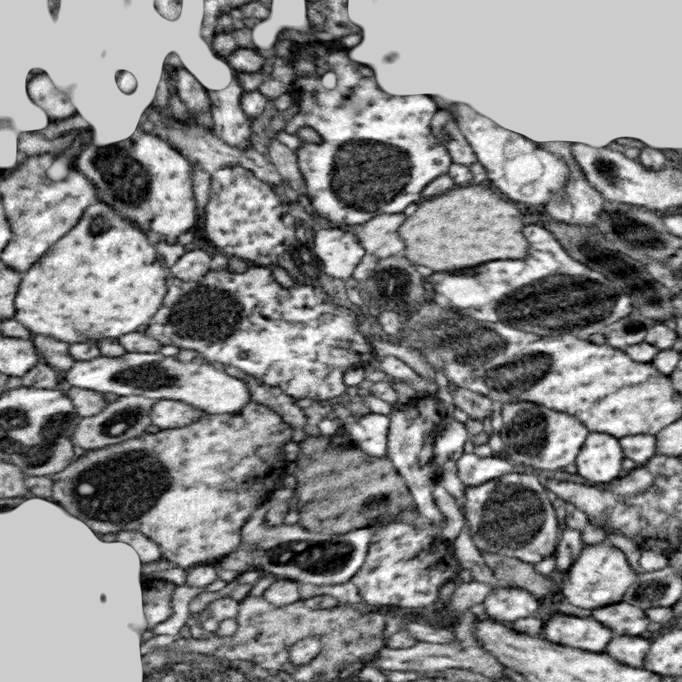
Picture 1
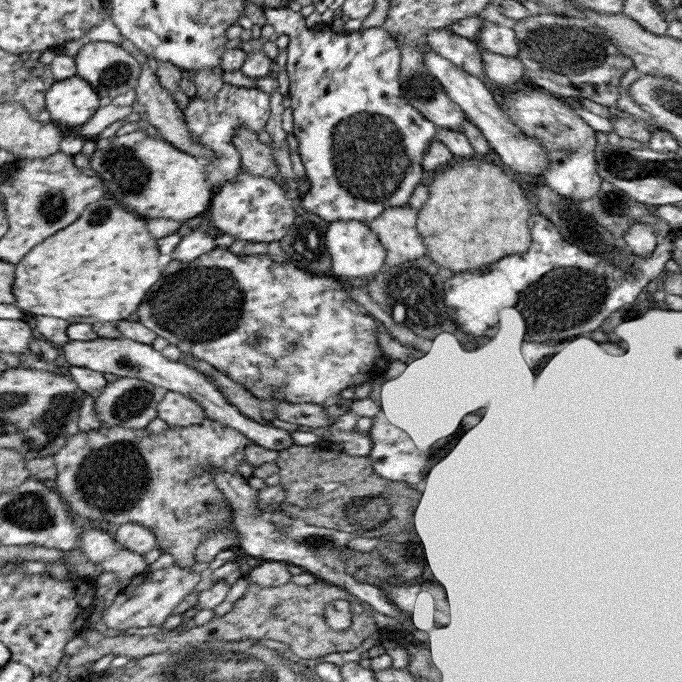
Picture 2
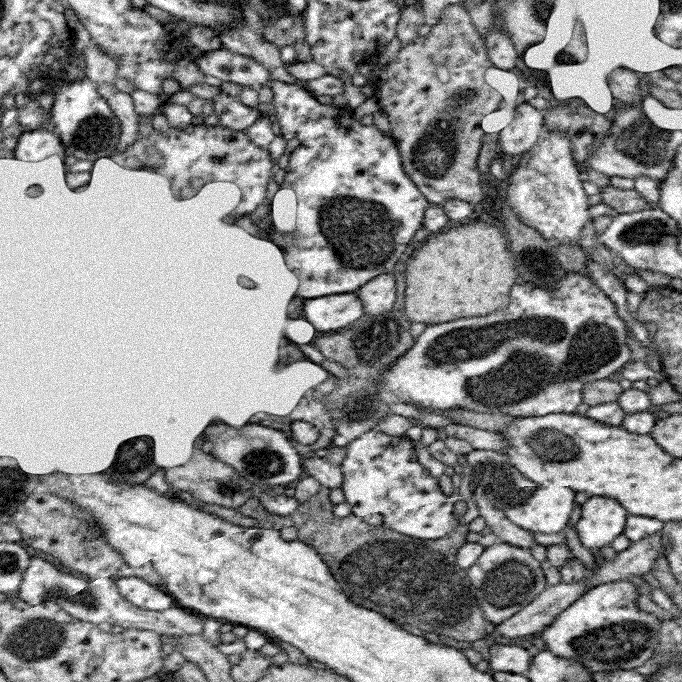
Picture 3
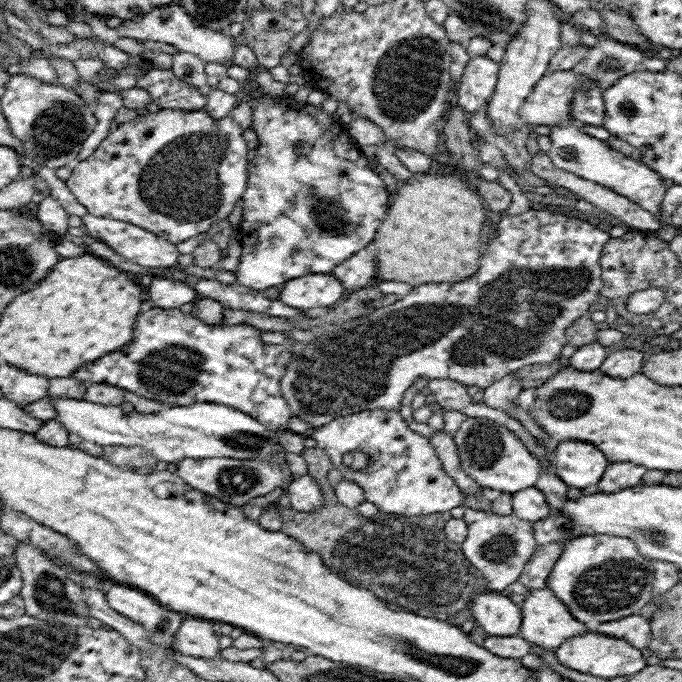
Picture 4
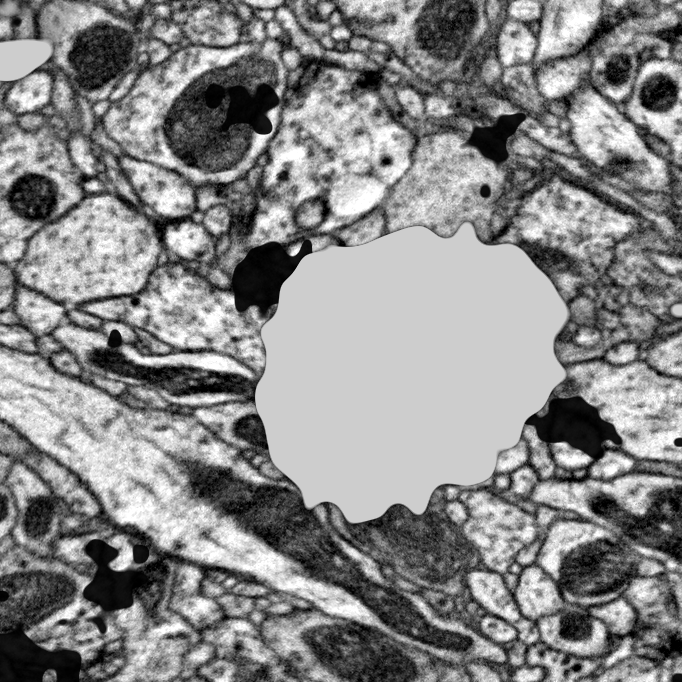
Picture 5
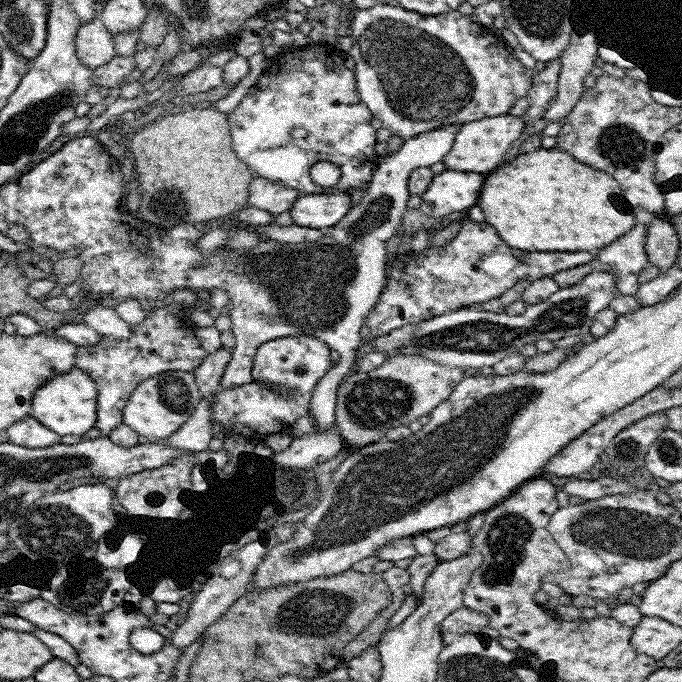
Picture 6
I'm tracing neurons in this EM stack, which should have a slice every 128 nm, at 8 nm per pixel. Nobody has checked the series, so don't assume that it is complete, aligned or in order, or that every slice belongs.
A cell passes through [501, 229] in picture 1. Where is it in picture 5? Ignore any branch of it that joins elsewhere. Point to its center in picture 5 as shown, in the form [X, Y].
[447, 202]

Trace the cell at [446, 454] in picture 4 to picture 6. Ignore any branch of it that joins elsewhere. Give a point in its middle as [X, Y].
[207, 375]

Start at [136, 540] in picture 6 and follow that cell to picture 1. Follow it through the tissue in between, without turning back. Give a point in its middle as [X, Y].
[575, 632]

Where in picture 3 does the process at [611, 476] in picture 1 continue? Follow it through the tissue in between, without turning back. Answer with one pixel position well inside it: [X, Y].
[602, 521]

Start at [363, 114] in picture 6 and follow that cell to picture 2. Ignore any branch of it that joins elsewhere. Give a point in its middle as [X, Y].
[334, 89]

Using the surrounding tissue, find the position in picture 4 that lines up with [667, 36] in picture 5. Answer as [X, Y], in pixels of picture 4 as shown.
[629, 47]

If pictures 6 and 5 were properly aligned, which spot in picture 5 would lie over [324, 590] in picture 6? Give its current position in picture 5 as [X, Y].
[347, 629]

